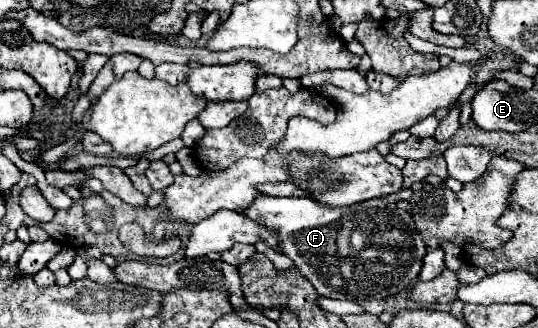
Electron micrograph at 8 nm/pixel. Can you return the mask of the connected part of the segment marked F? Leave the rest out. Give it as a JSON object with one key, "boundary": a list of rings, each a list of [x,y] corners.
{"boundary":[[[256,196],[256,200],[240,212],[262,226],[276,230],[284,254],[294,260],[296,268],[304,278],[310,280],[314,290],[326,298],[350,302],[382,300],[408,288],[422,270],[422,258],[426,248],[416,232],[410,212],[400,210],[396,204],[384,202],[380,198],[372,198],[368,202],[360,202],[346,208],[328,208],[310,198]]]}

